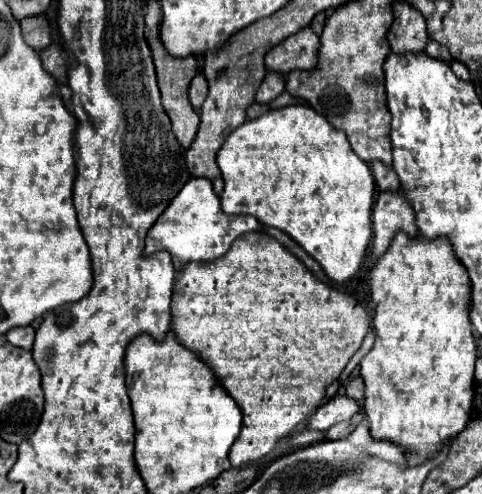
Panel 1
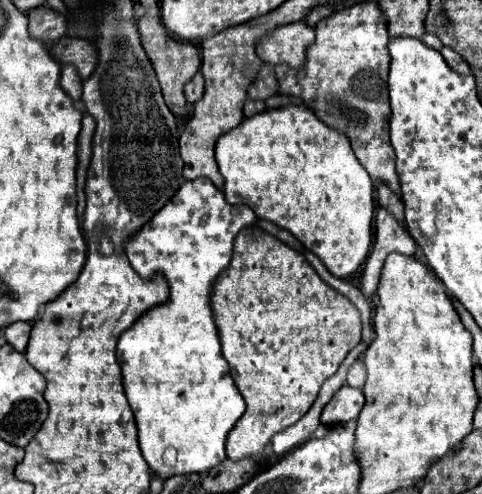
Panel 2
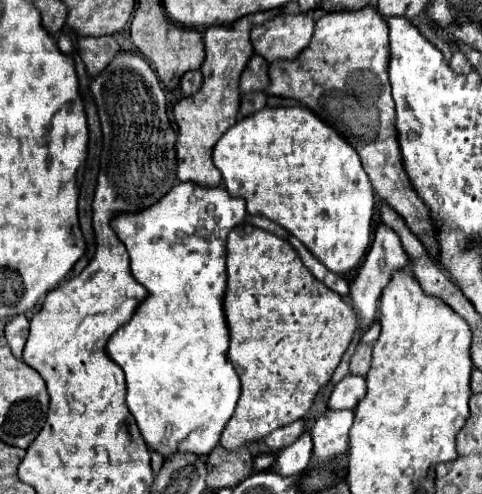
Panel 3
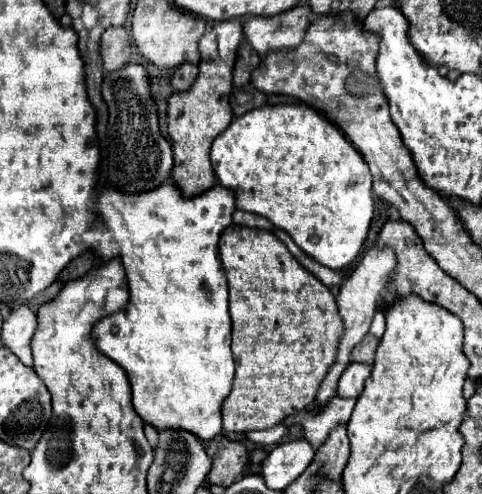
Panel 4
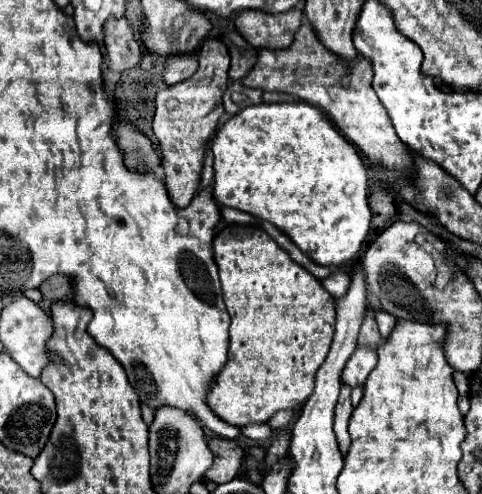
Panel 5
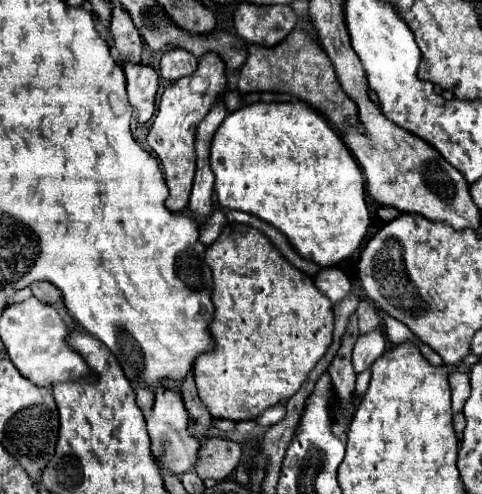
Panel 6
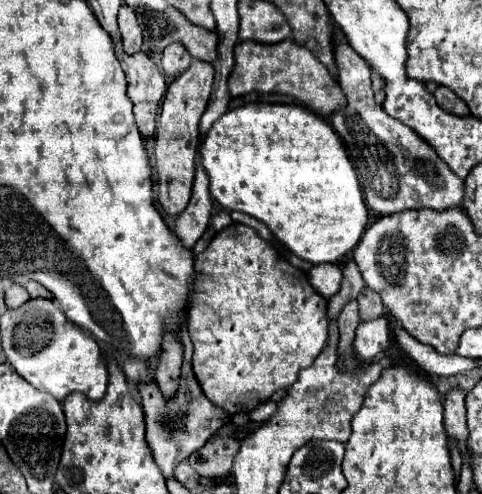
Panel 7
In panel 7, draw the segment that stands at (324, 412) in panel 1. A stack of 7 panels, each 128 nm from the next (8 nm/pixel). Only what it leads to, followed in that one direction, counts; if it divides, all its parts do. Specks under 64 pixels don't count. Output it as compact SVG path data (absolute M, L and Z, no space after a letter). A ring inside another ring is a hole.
M380 316L374 320L364 320L356 328L354 350L364 362L378 356L390 344L390 322Z

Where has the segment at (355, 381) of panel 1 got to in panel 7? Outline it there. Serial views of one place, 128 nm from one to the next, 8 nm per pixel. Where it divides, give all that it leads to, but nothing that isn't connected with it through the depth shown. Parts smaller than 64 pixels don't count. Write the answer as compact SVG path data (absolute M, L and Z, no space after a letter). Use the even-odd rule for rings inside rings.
M368 286L360 292L358 304L360 304L360 318L362 320L372 320L372 318L384 314L384 304L382 304L380 296Z

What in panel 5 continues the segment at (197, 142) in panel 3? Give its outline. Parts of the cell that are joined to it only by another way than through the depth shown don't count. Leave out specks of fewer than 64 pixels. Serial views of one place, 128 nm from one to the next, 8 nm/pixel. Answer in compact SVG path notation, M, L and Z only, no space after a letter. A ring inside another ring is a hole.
M206 40L198 54L200 68L192 78L178 82L170 88L164 88L156 94L156 114L152 120L152 132L156 138L156 148L162 156L164 168L164 182L170 194L170 200L176 208L186 208L196 192L200 190L200 172L204 162L206 142L216 132L220 118L224 114L222 94L228 86L228 68L230 56L226 46L220 40ZM194 81L199 81L199 86L194 86Z

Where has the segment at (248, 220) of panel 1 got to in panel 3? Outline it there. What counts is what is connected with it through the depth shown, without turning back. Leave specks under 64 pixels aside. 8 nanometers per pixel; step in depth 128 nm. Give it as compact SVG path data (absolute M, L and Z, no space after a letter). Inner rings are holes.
M182 182L182 184L176 184L172 188L172 192L168 192L164 198L160 198L150 208L144 208L140 212L122 212L122 214L116 214L116 218L112 220L114 232L120 236L120 240L124 242L124 246L128 250L130 272L132 272L134 280L138 280L138 284L142 284L148 290L148 298L144 298L140 302L140 306L136 308L130 322L120 326L110 336L110 340L106 344L106 352L126 374L126 386L128 386L126 402L128 402L128 408L130 408L132 416L138 422L138 428L140 428L146 444L152 450L158 450L162 456L170 456L172 452L178 452L178 450L196 452L200 456L212 452L212 448L220 442L220 432L224 430L228 418L232 418L232 412L236 408L236 400L240 398L238 396L240 394L240 380L238 380L238 374L236 374L232 362L228 360L230 336L228 336L228 326L226 326L222 300L224 300L224 292L226 292L226 236L236 224L242 224L246 220L246 214L248 214L246 212L246 202L242 198L230 196L224 186L210 188L210 186L192 186L188 182Z

